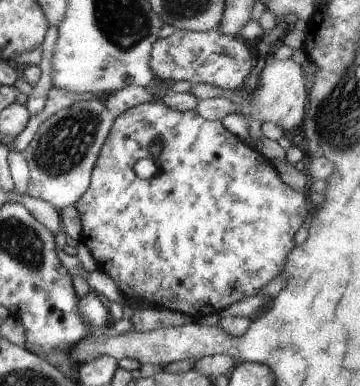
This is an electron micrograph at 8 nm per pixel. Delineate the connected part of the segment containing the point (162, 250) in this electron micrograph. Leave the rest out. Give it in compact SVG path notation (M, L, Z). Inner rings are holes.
M155 98L126 109L113 120L110 132L90 171L89 185L73 203L81 224L77 240L86 246L98 269L113 280L124 298L146 304L149 308L163 307L164 310L198 319L215 311L221 311L243 297L258 295L263 285L267 285L271 279L281 273L286 255L294 248L293 234L301 227L307 215L309 209L307 195L307 189L296 191L286 185L279 178L272 162L254 147L245 145L243 140L227 131L221 120L204 120L194 109L176 110L161 104L160 99ZM154 142L160 145L160 154L157 156L149 152L149 146ZM144 157L153 159L156 166L156 172L149 179L140 179L133 172L133 164Z

